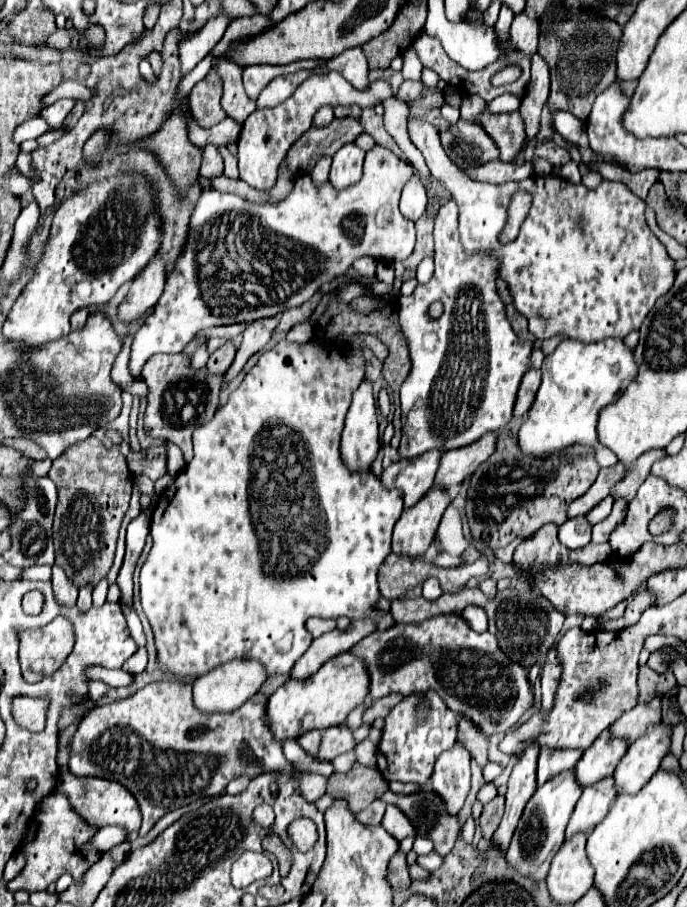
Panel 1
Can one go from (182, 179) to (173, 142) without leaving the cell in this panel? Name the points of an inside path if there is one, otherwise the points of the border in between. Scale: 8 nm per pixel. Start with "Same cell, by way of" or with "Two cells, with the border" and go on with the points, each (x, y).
Same cell, by way of (184, 161)

